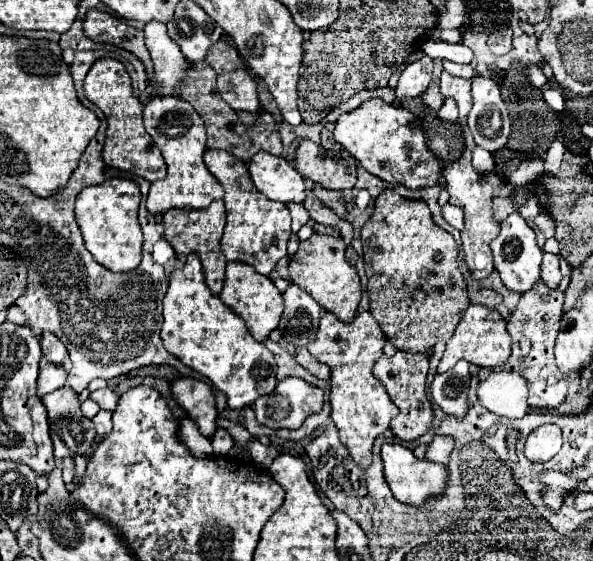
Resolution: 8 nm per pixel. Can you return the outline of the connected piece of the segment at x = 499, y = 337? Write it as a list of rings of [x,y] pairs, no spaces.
[[[470,304],[468,310],[464,310],[464,314],[460,316],[454,336],[446,344],[438,372],[448,372],[458,360],[466,360],[476,366],[494,368],[494,366],[504,364],[508,356],[510,356],[510,334],[506,332],[506,322],[498,314],[498,310],[492,310],[480,304]]]

